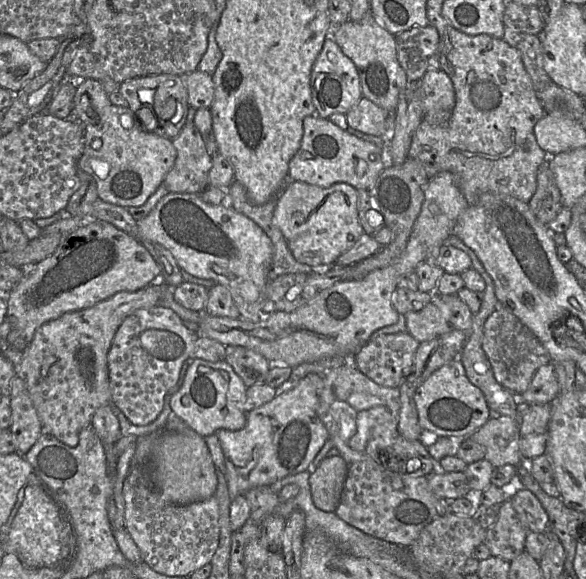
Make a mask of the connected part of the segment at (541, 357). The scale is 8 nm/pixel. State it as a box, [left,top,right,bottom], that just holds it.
[482,308,551,396]

